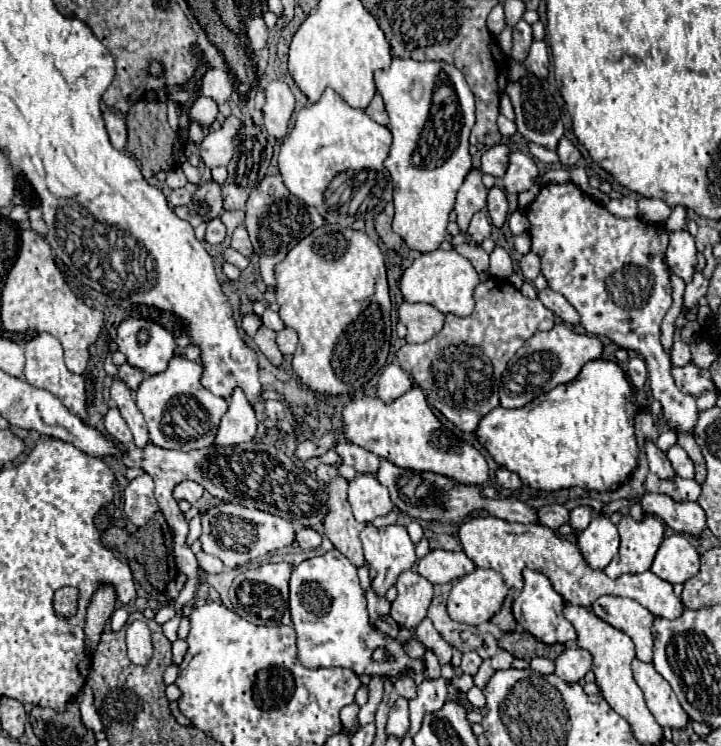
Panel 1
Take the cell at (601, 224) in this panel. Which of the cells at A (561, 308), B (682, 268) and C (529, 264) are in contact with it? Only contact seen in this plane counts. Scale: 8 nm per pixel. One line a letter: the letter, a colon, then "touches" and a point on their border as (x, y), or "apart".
A: touches (568, 301)
B: touches (665, 251)
C: touches (539, 259)

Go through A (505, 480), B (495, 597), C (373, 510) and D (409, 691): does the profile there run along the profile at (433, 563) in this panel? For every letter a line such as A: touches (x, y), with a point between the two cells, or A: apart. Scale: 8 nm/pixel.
A: apart
B: touches (463, 575)
C: apart
D: apart

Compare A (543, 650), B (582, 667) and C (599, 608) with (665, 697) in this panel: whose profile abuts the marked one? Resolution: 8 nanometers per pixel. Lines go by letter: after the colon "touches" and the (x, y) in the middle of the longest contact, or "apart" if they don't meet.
A: apart
B: apart
C: touches (642, 660)

